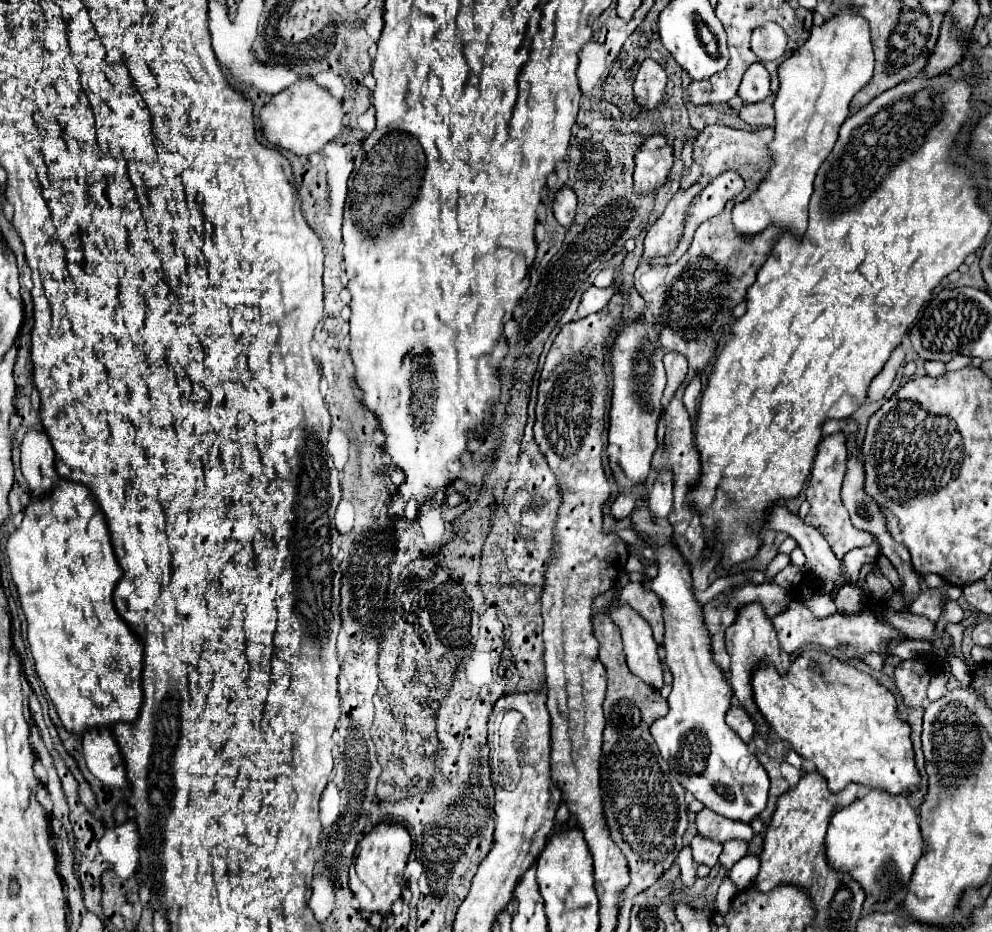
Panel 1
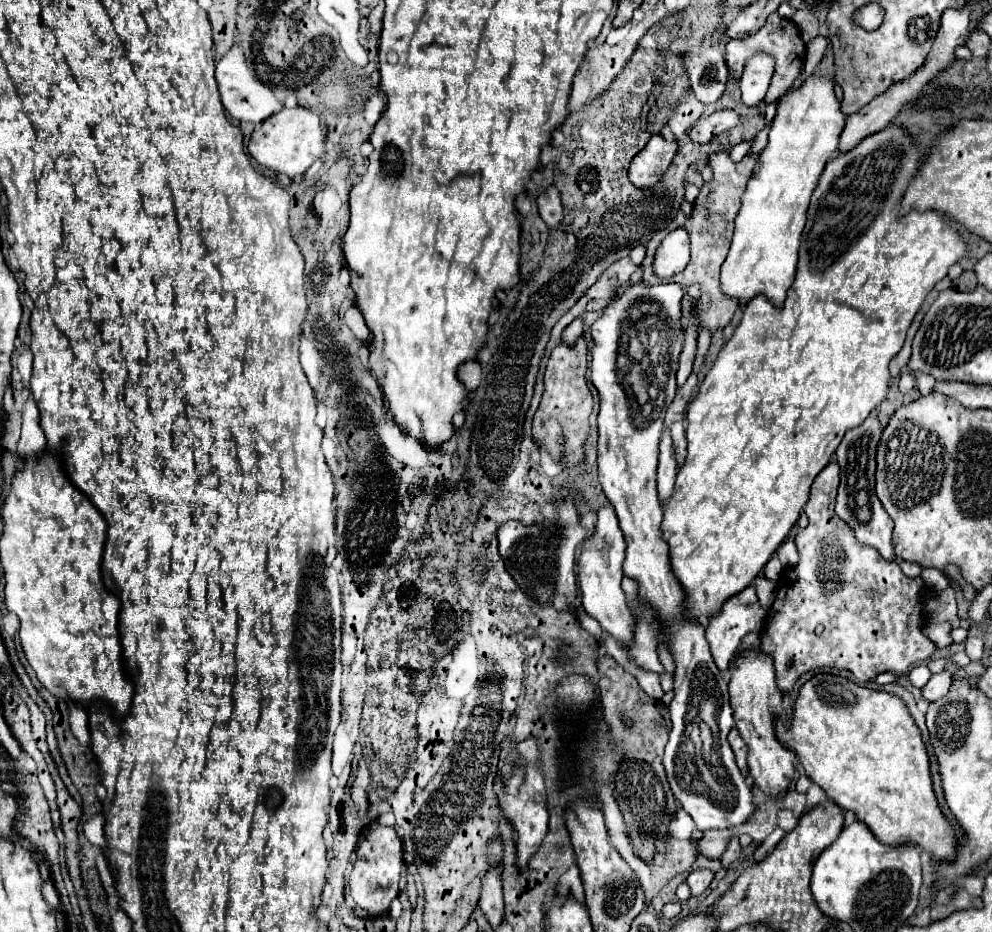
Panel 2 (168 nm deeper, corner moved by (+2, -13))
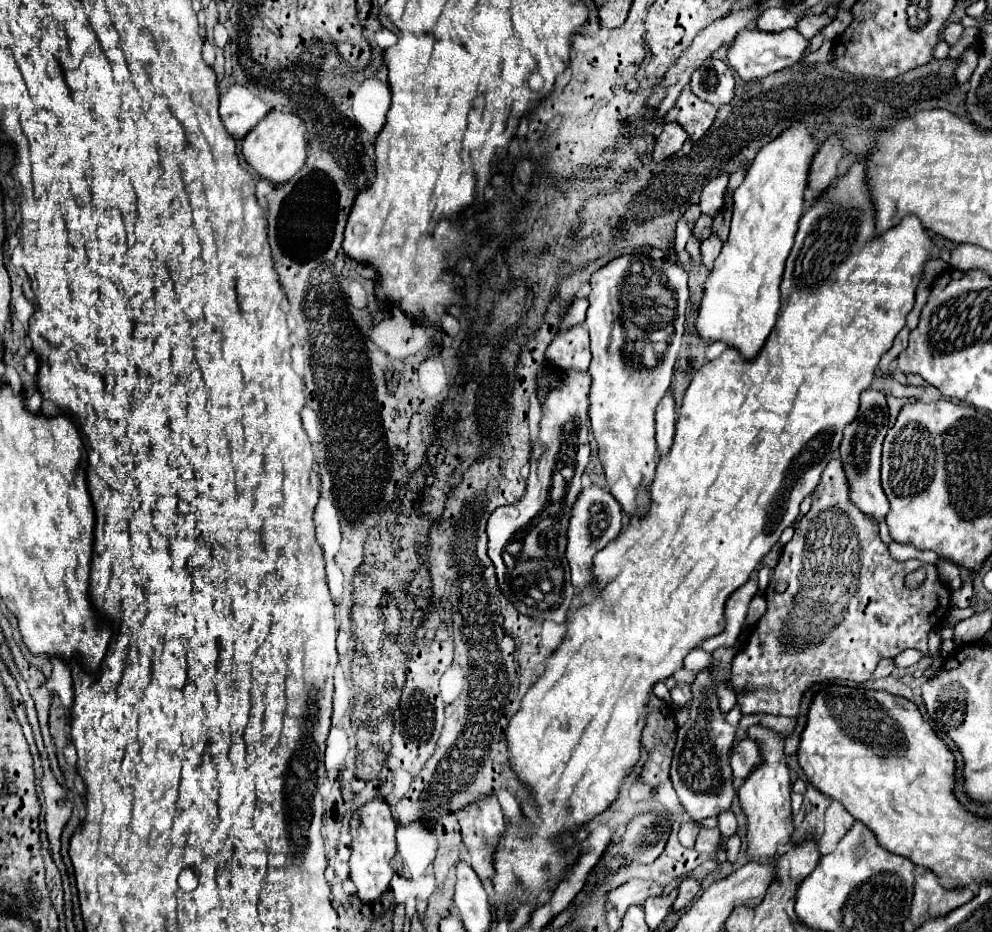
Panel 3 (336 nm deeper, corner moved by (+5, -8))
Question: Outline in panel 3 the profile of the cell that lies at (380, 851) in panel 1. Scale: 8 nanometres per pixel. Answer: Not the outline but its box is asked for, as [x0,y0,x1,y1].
[350,799,396,903]

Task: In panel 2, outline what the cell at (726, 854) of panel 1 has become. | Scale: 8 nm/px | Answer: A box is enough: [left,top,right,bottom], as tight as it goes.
[721,836,741,868]

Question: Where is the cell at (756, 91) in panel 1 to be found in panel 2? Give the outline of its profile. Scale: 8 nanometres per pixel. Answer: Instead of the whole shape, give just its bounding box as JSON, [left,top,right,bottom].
[739,54,775,106]

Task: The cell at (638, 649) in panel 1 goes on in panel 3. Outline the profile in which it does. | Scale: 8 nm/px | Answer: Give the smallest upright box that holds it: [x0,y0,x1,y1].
[566,485,622,591]

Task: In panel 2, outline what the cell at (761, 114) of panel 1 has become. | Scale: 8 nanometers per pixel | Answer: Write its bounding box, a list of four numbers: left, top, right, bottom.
[687,110,741,144]

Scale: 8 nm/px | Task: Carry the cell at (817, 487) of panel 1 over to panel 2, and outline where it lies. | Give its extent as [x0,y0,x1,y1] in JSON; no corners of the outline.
[761,462,935,694]

